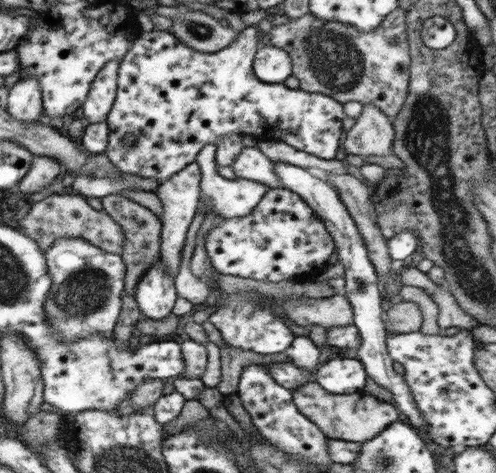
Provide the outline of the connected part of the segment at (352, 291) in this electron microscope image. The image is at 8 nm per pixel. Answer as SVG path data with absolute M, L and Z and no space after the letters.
M283 163L274 164L275 174L279 177L281 187L296 192L304 199L325 225L328 234L334 238L338 260L342 262L342 266L345 268L344 280L346 286L343 293L353 308L353 325L358 328L362 338L362 343L360 343L360 348L357 351L358 360L364 365L368 376L378 386L386 388L392 394L393 400L396 401L396 408L409 418L408 425L412 426L420 434L427 434L426 438L430 437L430 426L424 421L424 417L422 417L422 413L420 413L420 409L418 409L418 405L414 401L414 395L412 395L412 391L410 391L410 387L408 387L408 383L404 379L404 375L400 375L394 370L394 359L388 355L388 347L386 347L387 328L383 318L386 302L380 297L378 291L379 278L376 276L374 265L368 258L367 246L363 236L357 230L349 211L342 204L338 191L326 181L319 179L316 172Z

